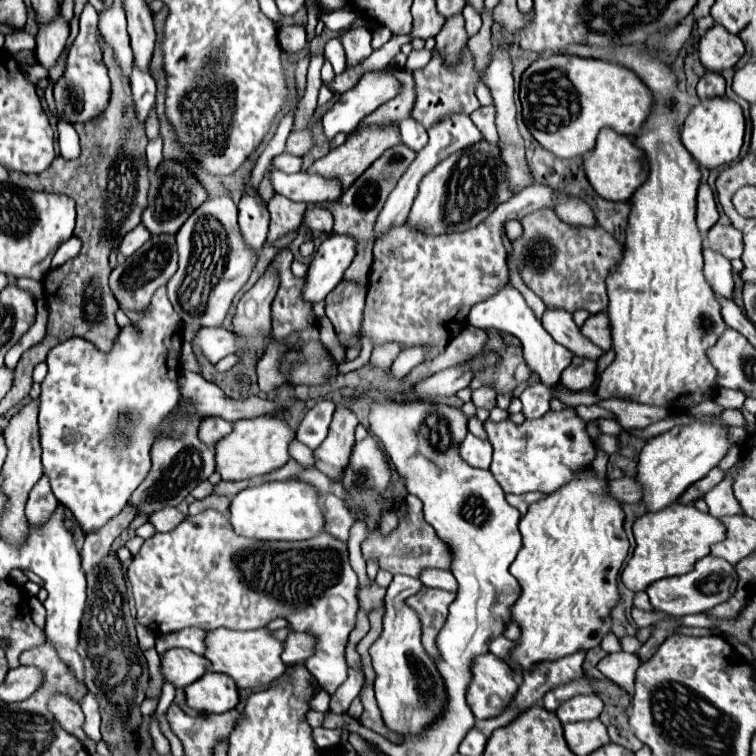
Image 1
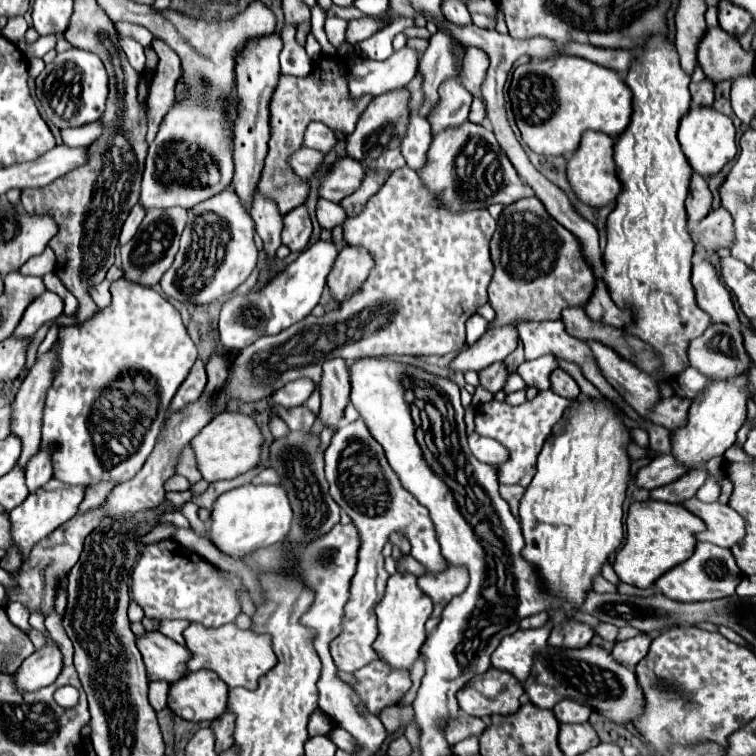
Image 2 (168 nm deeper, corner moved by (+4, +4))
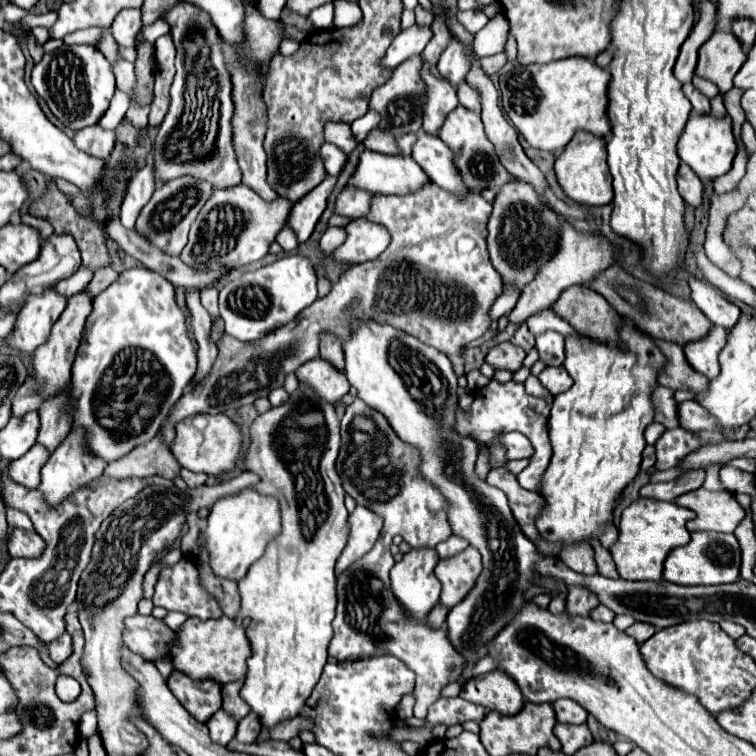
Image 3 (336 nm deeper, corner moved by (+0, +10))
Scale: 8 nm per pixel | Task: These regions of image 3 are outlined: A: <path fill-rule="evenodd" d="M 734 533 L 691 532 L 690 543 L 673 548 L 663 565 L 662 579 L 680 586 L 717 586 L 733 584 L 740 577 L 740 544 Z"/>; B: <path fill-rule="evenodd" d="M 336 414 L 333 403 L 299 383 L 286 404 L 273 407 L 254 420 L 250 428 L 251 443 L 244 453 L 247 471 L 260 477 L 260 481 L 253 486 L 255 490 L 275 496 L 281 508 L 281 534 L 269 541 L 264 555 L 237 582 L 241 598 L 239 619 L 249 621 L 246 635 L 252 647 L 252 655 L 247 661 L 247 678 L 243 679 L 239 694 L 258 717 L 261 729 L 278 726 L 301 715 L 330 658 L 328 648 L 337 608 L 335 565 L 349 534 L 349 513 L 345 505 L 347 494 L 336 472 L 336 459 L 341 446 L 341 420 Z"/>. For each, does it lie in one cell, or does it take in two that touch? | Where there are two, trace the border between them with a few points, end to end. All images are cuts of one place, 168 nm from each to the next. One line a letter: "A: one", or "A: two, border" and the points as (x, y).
A: one
B: one

